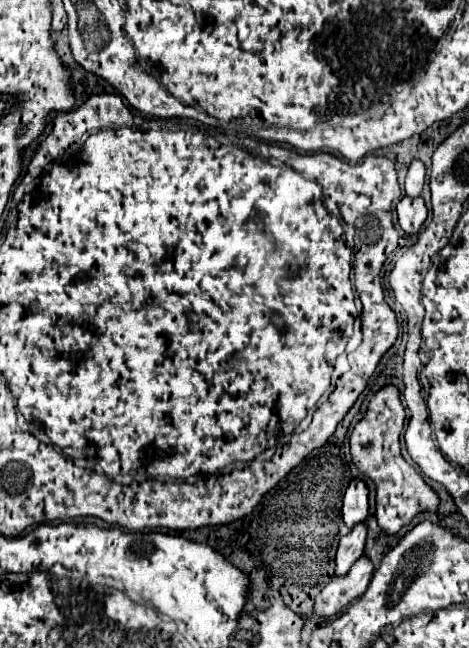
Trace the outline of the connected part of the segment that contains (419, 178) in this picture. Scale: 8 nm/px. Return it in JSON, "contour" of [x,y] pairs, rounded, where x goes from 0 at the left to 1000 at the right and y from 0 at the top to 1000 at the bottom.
{"contour":[[[883,247],[870,259],[870,269],[866,269],[866,299],[870,302],[896,302],[900,296],[900,287],[904,287],[904,272],[908,272],[908,259],[904,259],[904,250],[896,247]]]}

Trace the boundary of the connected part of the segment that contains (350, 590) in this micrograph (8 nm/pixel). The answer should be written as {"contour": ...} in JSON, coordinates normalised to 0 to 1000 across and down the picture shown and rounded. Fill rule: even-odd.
{"contour":[[[785,858],[759,864],[759,870],[733,889],[712,889],[704,901],[674,920],[670,944],[678,951],[712,951],[738,938],[751,926],[772,920],[793,895],[797,870]]]}

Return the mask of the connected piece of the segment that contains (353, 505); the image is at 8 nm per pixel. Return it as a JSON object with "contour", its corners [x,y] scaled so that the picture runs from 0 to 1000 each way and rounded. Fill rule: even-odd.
{"contour":[[[763,738],[746,741],[746,750],[733,762],[729,796],[746,815],[755,809],[780,802],[780,796],[785,796],[785,750]]]}

